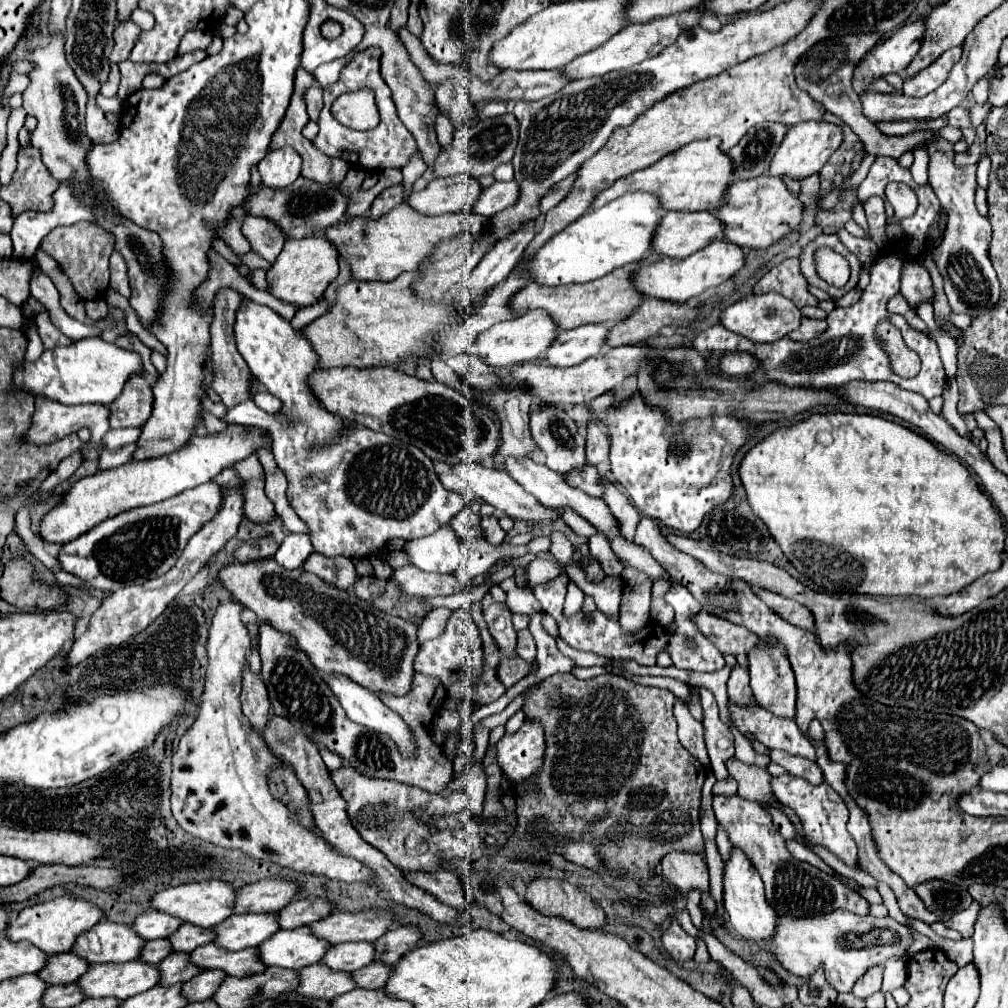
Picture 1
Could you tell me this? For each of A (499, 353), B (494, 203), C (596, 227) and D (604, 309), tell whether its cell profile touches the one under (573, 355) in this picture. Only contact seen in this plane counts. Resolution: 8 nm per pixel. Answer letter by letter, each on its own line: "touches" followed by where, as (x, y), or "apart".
A: touches (549, 345)
B: apart
C: apart
D: touches (585, 324)

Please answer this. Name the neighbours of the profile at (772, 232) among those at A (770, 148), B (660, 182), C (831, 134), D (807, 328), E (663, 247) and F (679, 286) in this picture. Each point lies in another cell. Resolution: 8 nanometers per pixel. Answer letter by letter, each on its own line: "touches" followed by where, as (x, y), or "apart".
A: touches (750, 177)
B: touches (724, 196)
C: touches (773, 175)
D: apart
E: touches (720, 223)
F: touches (734, 244)

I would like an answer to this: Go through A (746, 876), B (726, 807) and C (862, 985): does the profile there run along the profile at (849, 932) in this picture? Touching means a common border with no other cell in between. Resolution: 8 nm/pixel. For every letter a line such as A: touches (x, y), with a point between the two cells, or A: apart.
A: touches (774, 931)
B: touches (825, 913)
C: touches (865, 971)

